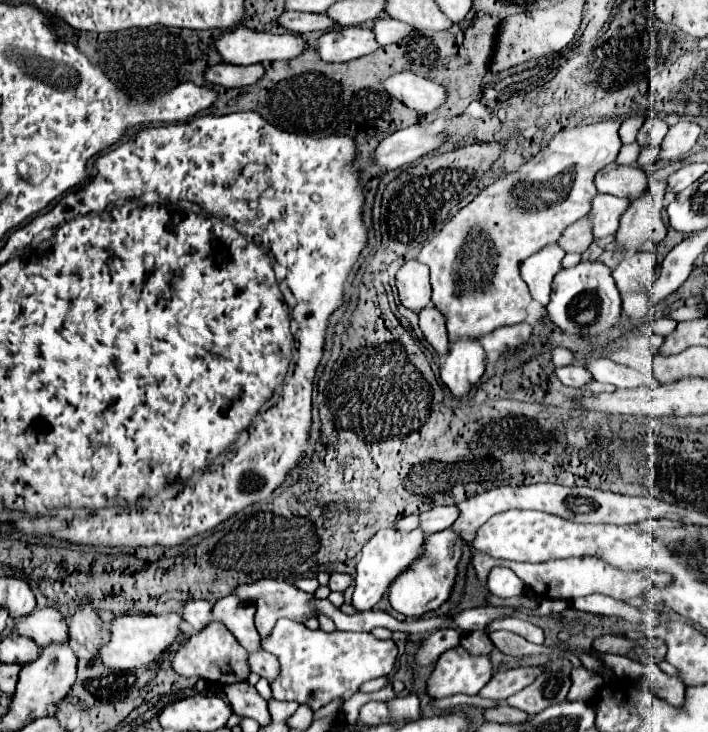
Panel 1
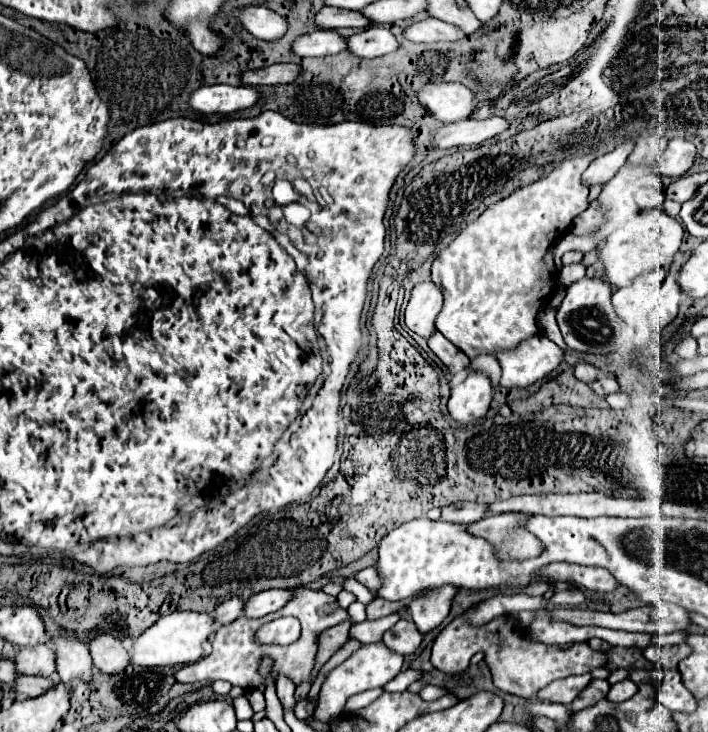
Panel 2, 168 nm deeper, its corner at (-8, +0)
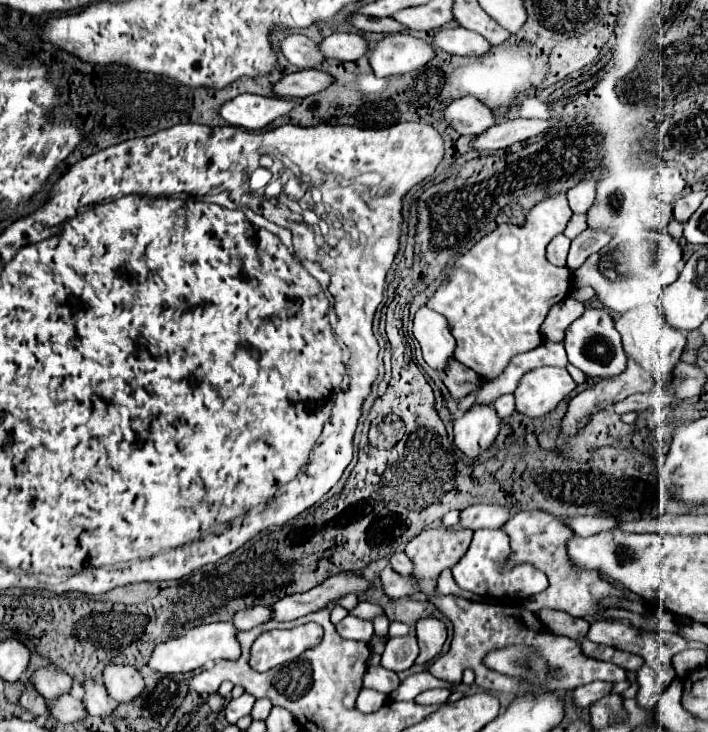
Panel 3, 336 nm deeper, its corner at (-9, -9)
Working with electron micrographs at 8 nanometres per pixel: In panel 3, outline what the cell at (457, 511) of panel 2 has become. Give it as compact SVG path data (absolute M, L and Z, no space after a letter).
M477 503L467 507L461 513L461 527L467 529L501 529L509 521L511 513L509 507L491 505L491 503Z

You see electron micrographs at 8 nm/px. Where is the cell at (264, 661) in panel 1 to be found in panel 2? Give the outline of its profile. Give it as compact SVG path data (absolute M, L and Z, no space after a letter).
M278 674L278 678L276 678L276 692L278 692L278 698L280 698L284 710L294 708L294 704L296 704L296 700L294 700L294 688L296 686L294 686L294 682L288 676Z

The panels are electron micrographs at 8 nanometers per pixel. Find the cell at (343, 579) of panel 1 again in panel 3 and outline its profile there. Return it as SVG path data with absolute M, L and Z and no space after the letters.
M385 567L381 571L381 583L383 583L385 595L389 595L391 599L405 597L407 593L411 593L411 587L413 587L413 579L397 575L391 567Z

